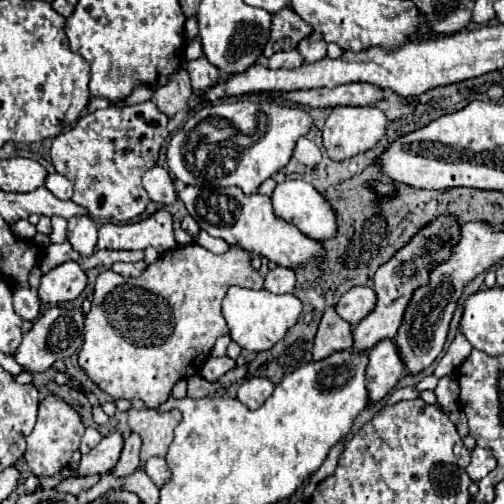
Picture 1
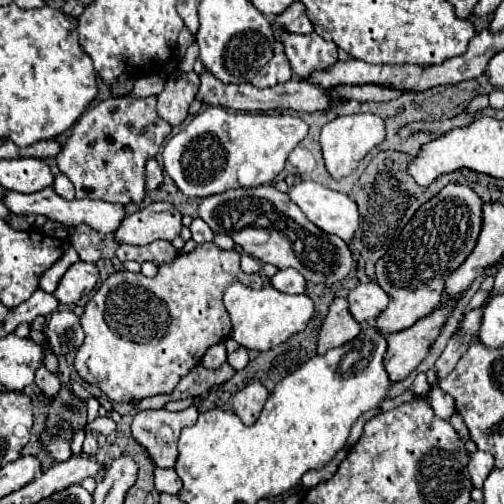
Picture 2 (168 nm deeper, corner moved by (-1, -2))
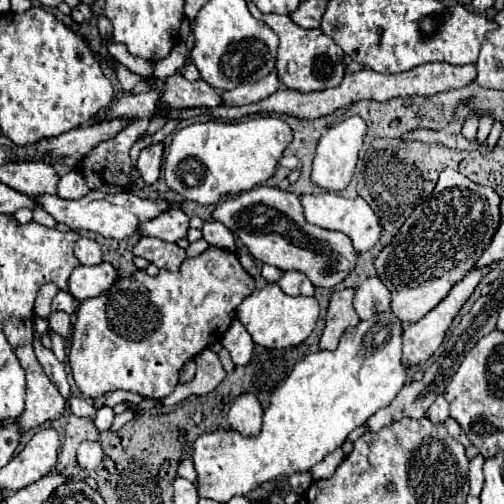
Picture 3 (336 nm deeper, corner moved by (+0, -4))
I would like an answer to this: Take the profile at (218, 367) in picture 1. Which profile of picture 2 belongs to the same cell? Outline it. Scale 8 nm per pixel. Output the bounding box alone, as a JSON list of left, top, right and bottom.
[227,347,249,369]

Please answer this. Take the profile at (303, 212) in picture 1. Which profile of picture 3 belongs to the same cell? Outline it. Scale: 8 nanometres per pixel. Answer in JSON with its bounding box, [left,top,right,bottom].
[300,193,382,253]

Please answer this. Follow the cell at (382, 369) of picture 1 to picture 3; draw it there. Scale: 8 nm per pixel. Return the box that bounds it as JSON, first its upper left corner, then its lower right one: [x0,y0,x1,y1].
[404,267,490,367]

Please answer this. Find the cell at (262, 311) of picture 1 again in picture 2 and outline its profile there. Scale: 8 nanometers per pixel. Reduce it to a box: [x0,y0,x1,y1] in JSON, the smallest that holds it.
[223,281,313,351]

